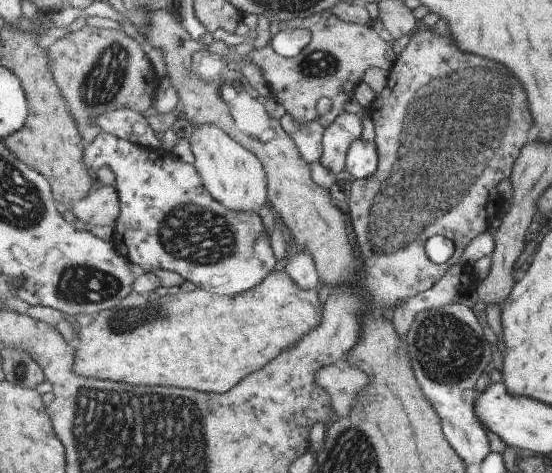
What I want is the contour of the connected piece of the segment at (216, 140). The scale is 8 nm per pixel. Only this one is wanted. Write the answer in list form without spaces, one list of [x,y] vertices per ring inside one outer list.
[[[215,123],[194,129],[189,137],[196,157],[194,166],[217,201],[235,211],[257,211],[269,202],[266,167],[255,153]]]

